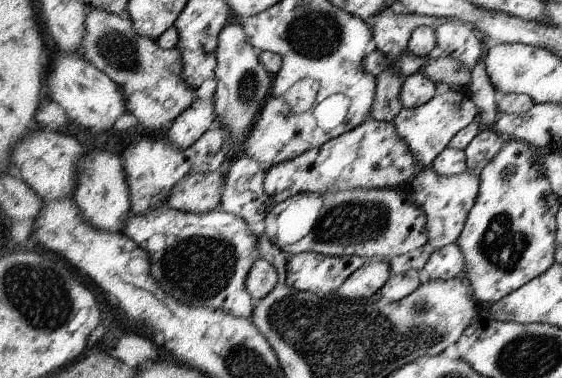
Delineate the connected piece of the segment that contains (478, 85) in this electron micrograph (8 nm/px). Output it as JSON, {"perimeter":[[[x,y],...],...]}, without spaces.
{"perimeter":[[[481,60],[470,72],[470,84],[467,88],[470,90],[471,101],[478,105],[477,119],[481,122],[481,128],[491,127],[500,113],[496,106],[497,92],[490,84],[485,60]]]}

